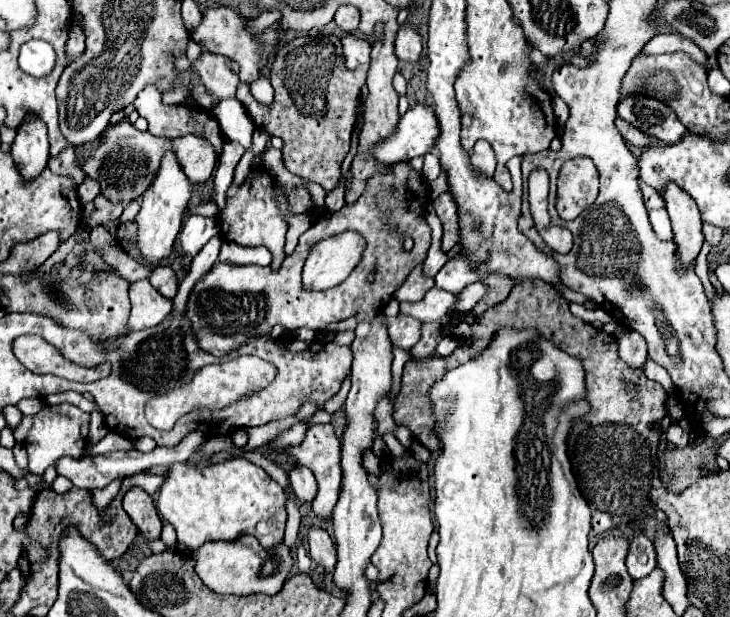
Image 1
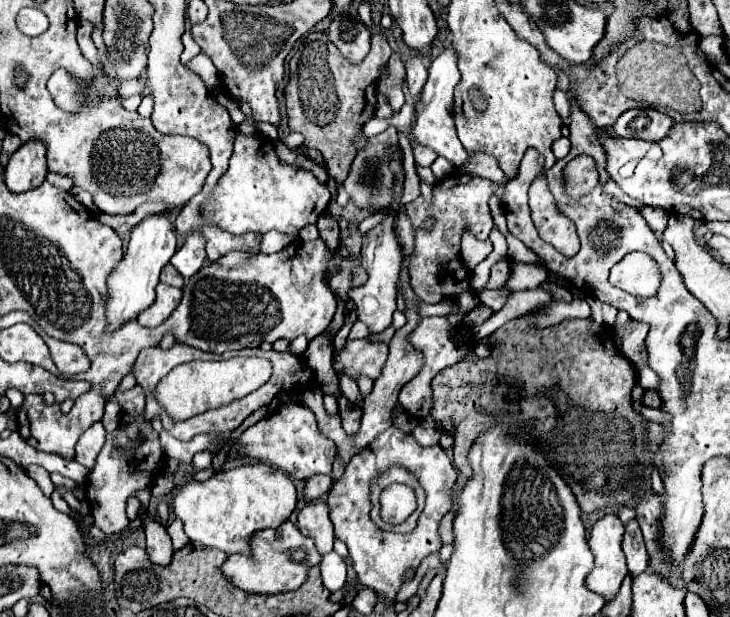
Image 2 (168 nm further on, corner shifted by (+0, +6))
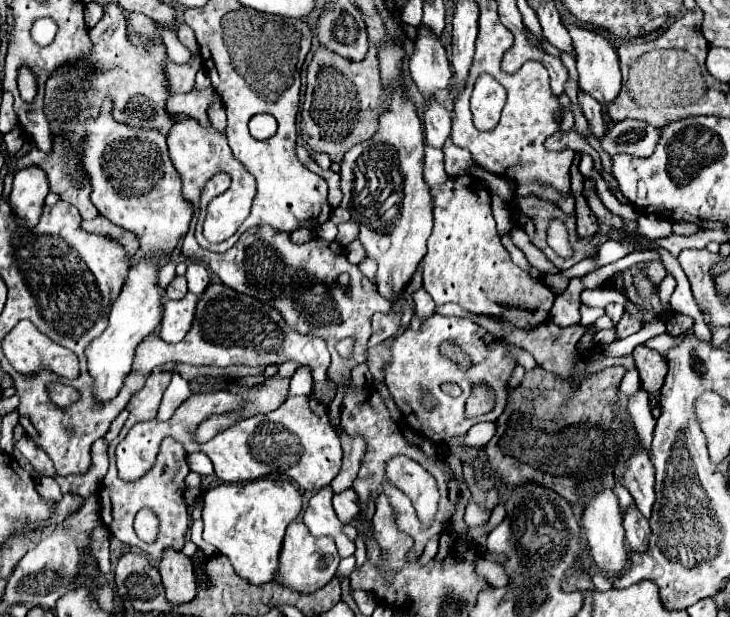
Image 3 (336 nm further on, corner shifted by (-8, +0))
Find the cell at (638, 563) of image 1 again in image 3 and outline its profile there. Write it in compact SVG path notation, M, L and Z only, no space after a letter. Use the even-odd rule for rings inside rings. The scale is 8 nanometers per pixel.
M632 506L624 514L624 530L626 530L628 548L632 552L644 552L644 550L648 550L650 526L648 526L648 520L638 512L636 506Z

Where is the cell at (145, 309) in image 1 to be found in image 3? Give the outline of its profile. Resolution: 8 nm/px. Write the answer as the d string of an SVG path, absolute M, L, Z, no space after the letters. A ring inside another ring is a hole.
M188 292L180 300L168 298L164 302L164 318L162 318L158 336L166 342L180 342L192 326L196 302L198 302L198 296L192 292Z

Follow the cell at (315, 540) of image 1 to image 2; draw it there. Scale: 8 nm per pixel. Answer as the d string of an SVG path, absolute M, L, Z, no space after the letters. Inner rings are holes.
M320 500L308 502L298 514L298 530L304 536L314 538L314 544L316 548L320 548L320 554L332 552L334 526L332 526L330 508L326 502L320 502Z

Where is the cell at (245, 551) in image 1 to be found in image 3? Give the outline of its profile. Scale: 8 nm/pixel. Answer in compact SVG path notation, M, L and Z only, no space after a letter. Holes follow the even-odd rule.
M296 520L286 528L286 538L280 550L280 564L276 570L276 578L272 578L272 582L280 586L288 586L290 590L308 594L330 582L330 578L336 574L338 562L340 562L340 556L336 546L332 544L332 538L314 538L304 526L304 522Z

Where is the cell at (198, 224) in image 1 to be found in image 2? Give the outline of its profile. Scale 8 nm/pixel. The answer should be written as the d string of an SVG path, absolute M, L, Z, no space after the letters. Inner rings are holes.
M190 234L186 236L182 248L172 256L172 266L180 272L180 276L184 278L184 282L188 282L190 276L194 276L206 260L206 252L204 252L204 236L202 234Z

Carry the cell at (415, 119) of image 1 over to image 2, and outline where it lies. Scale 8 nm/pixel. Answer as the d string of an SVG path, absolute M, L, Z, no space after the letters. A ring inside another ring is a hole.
M448 46L444 48L444 52L434 58L430 70L428 70L428 82L422 90L420 96L420 106L416 106L416 124L414 124L414 140L422 146L432 148L438 156L444 156L446 160L450 160L456 168L468 164L468 152L462 148L458 136L456 136L456 128L454 128L454 118L452 118L452 100L454 100L454 88L460 82L460 70L458 70L458 52Z

